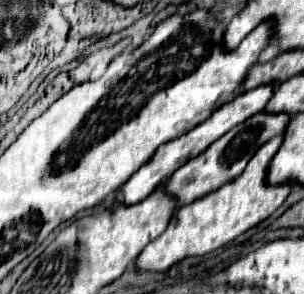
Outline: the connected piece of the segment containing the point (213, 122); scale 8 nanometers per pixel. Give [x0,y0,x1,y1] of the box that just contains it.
[117,84,275,204]

